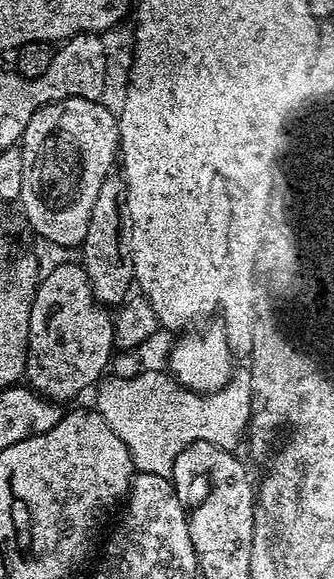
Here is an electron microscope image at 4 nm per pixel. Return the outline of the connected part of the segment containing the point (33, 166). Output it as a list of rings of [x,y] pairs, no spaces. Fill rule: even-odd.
[[[68,97],[44,105],[32,113],[20,140],[24,159],[20,206],[31,229],[58,247],[81,248],[100,185],[110,178],[120,159],[118,117],[104,104]]]

